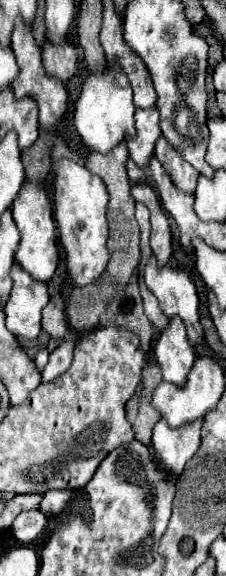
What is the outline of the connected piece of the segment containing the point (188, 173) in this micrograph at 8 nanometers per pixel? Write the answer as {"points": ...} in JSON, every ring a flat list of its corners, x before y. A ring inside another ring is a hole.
{"points":[[160,137,160,141,156,143,156,159,162,163,164,171,170,175,176,189,184,193,194,193,200,173,192,169,192,165,182,161,182,157,164,141,164,137]]}

